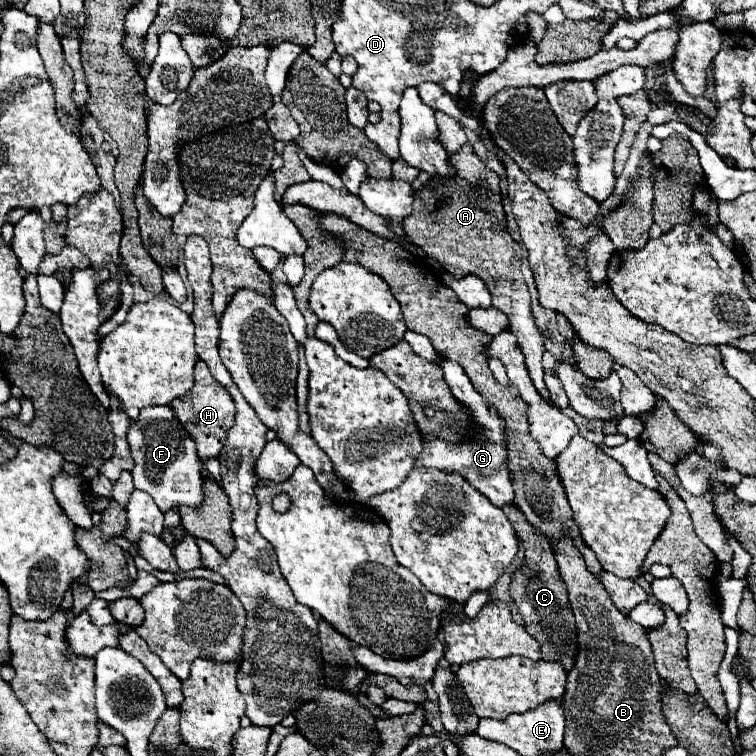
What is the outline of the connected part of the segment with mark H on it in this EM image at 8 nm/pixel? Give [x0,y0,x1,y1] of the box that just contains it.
[172,360,234,460]

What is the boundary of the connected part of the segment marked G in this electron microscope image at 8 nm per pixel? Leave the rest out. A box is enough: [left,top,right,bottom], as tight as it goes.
[414,360,514,508]

